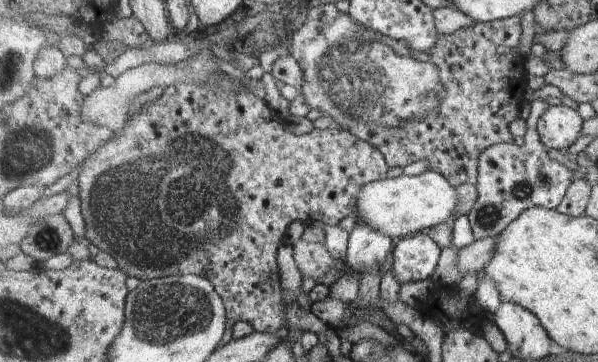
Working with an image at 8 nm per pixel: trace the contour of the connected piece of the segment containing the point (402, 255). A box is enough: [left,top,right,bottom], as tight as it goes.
[390,232,442,288]

